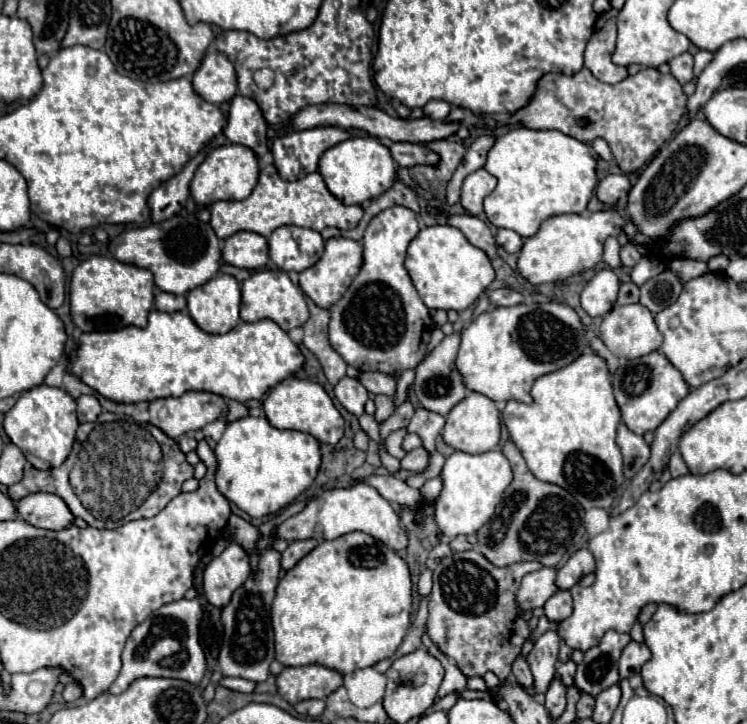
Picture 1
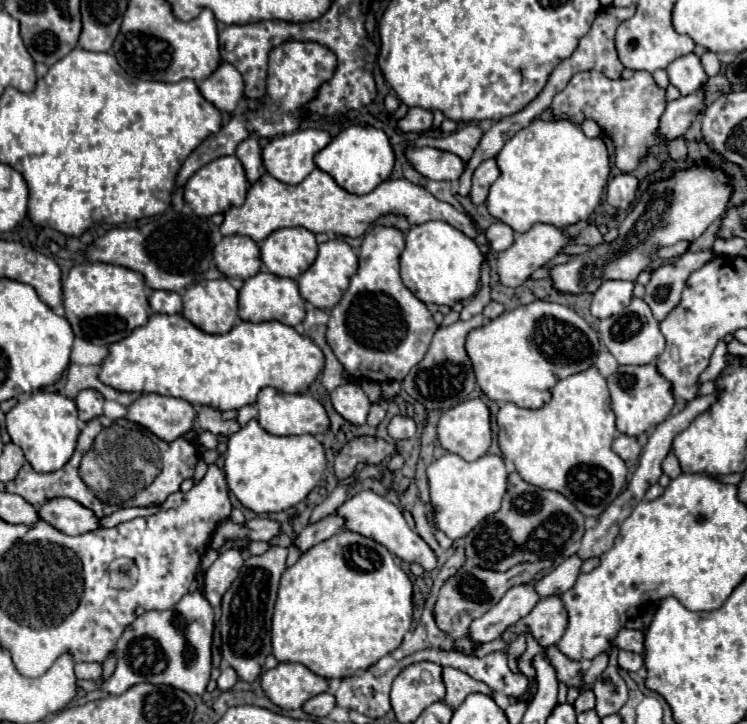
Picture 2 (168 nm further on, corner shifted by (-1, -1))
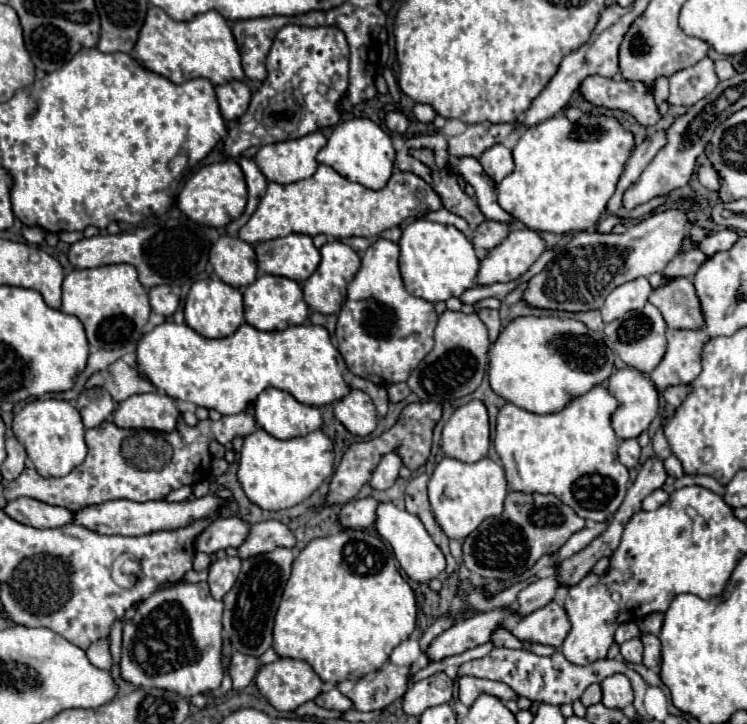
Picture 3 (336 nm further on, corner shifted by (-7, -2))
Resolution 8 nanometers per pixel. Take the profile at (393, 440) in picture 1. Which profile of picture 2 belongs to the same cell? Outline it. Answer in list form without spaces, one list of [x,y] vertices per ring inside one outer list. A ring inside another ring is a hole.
[[[404,412],[398,418],[392,418],[388,424],[388,434],[394,440],[404,440],[404,438],[412,438],[416,432],[416,424],[412,418],[404,418]]]

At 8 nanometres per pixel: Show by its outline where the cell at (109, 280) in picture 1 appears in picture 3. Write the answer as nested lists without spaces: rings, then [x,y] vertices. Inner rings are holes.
[[[128,263],[102,265],[96,269],[74,269],[68,273],[62,283],[60,309],[82,321],[88,343],[98,349],[118,349],[128,343],[138,343],[152,311],[148,291],[140,285],[136,269]]]

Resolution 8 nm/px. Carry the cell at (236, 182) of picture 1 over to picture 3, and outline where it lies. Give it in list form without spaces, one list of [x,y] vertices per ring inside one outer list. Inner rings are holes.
[[[220,161],[196,171],[182,187],[178,195],[178,209],[194,223],[206,227],[226,227],[238,219],[246,207],[246,181],[236,161]]]

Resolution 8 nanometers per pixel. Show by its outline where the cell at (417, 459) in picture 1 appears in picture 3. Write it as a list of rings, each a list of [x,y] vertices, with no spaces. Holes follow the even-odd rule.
[[[388,453],[388,455],[384,455],[384,457],[380,459],[380,463],[378,463],[378,467],[374,469],[374,473],[372,473],[372,477],[370,477],[368,483],[370,483],[374,489],[390,489],[390,487],[394,485],[394,481],[398,479],[400,467],[402,467],[400,457],[394,455],[394,453]]]

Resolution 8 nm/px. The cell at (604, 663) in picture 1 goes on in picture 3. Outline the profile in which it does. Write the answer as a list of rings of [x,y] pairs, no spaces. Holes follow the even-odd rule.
[[[642,635],[642,643],[644,643],[644,665],[656,669],[662,661],[660,639],[656,635]]]

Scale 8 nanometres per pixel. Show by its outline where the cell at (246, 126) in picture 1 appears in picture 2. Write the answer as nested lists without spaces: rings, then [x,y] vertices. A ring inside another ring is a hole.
[[[250,132],[250,136],[238,144],[236,148],[236,156],[240,158],[244,170],[246,170],[246,176],[252,182],[256,182],[264,172],[264,162],[262,162],[262,148],[260,148],[260,136],[256,132]]]

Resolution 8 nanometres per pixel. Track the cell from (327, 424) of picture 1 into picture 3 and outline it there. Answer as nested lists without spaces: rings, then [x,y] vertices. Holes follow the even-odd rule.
[[[264,389],[254,403],[256,425],[276,439],[292,439],[308,435],[322,427],[318,407],[298,403],[290,393],[280,389]]]

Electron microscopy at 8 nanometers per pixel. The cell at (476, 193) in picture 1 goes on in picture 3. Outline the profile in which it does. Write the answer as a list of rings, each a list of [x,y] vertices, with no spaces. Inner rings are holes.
[[[500,143],[488,147],[480,159],[482,167],[486,169],[486,173],[496,181],[500,183],[506,175],[510,175],[514,171],[514,159],[512,159],[512,151]]]

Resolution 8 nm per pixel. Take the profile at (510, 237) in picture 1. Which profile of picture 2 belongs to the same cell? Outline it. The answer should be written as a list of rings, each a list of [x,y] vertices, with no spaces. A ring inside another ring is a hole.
[[[496,222],[486,230],[486,238],[488,238],[492,250],[502,252],[514,244],[514,230],[508,228],[504,222]]]

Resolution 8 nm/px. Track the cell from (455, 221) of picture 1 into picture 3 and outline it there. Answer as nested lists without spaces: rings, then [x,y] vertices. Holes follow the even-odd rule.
[[[318,165],[316,173],[308,179],[280,185],[268,183],[268,191],[258,203],[258,209],[250,221],[240,229],[240,239],[246,243],[268,241],[286,237],[290,233],[302,233],[314,237],[318,233],[334,239],[344,237],[378,237],[384,229],[400,225],[406,217],[422,217],[428,211],[442,209],[440,197],[418,175],[410,171],[392,173],[386,187],[374,191],[360,183],[352,183],[328,165]]]

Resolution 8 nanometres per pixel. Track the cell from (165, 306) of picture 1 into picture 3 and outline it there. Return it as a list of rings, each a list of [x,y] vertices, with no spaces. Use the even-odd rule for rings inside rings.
[[[156,285],[148,291],[152,311],[162,317],[172,317],[178,307],[178,295],[172,291],[170,285]]]

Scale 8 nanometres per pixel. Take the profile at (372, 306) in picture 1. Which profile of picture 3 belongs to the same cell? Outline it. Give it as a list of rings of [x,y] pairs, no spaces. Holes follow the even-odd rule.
[[[376,239],[366,249],[358,273],[348,283],[348,297],[340,309],[338,327],[336,327],[338,349],[344,355],[348,369],[354,375],[370,379],[378,385],[392,385],[408,379],[408,375],[418,367],[418,363],[434,347],[434,327],[438,321],[438,315],[430,301],[414,297],[404,289],[400,269],[398,269],[398,251],[400,251],[398,245],[386,239]]]

